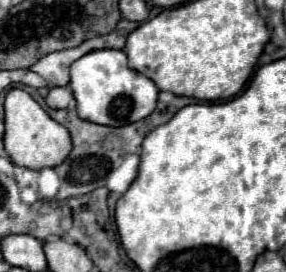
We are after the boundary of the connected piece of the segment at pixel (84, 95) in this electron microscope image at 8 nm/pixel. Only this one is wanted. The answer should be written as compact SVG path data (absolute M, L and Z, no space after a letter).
M118 49L90 51L70 65L70 87L74 91L78 115L86 121L110 127L122 127L148 117L156 109L158 87L156 83L130 69L128 57Z

